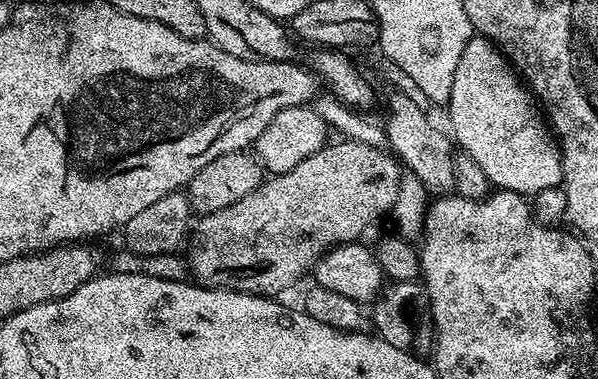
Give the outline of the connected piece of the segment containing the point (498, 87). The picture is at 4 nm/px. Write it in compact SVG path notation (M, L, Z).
M476 34L470 42L466 42L466 50L462 50L462 58L458 58L458 66L454 69L454 86L450 86L446 111L452 123L450 132L459 151L478 162L492 186L521 194L535 194L561 187L564 171L557 141L508 57L486 37Z

